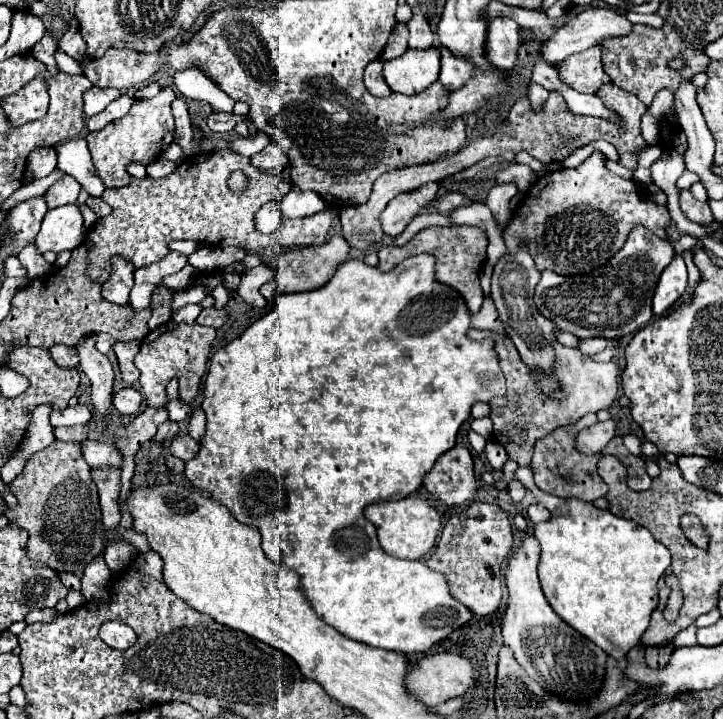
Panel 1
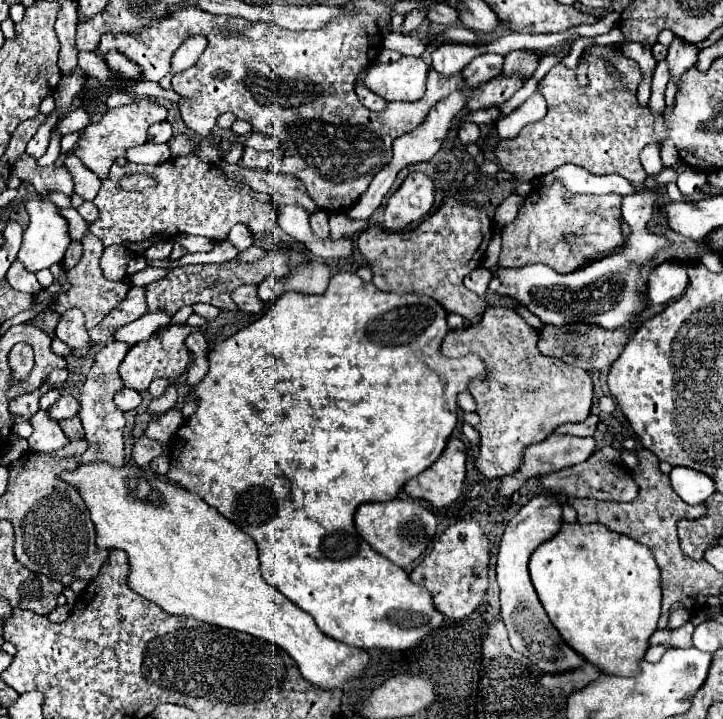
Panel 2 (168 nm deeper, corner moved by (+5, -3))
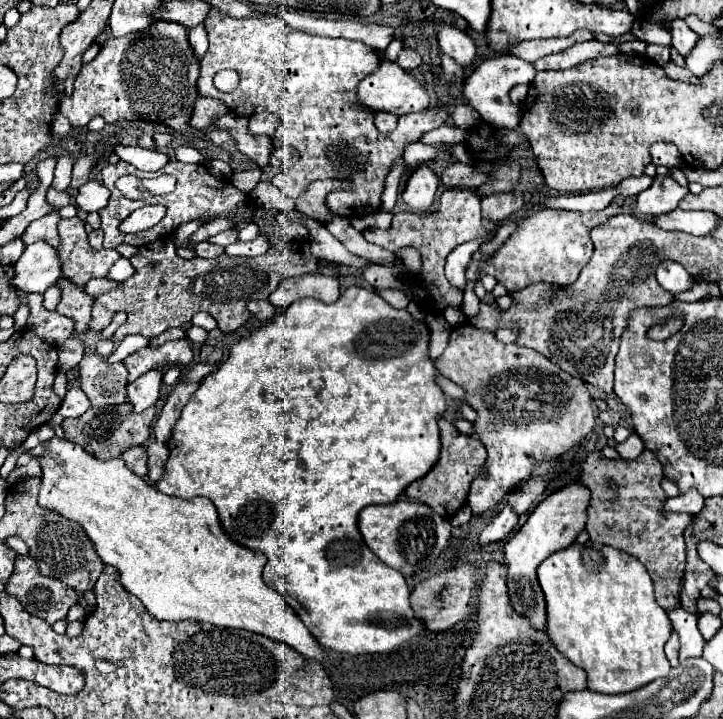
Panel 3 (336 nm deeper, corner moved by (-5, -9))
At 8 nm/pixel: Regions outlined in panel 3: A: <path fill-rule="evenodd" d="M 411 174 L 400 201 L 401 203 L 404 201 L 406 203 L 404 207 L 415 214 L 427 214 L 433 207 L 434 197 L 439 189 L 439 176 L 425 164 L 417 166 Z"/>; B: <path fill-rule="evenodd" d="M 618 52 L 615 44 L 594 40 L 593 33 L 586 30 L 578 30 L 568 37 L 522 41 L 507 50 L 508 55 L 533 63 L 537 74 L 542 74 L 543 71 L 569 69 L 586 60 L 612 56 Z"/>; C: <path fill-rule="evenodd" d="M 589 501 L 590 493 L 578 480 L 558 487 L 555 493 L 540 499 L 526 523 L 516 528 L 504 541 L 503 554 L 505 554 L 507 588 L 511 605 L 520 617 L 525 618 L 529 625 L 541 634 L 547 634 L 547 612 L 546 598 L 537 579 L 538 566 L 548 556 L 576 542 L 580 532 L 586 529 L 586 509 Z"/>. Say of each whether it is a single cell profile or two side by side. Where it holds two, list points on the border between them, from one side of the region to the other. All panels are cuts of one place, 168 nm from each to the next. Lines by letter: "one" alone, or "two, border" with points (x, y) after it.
A: one
B: two, border (593, 38), (577, 42), (561, 51), (541, 56), (534, 63)
C: one

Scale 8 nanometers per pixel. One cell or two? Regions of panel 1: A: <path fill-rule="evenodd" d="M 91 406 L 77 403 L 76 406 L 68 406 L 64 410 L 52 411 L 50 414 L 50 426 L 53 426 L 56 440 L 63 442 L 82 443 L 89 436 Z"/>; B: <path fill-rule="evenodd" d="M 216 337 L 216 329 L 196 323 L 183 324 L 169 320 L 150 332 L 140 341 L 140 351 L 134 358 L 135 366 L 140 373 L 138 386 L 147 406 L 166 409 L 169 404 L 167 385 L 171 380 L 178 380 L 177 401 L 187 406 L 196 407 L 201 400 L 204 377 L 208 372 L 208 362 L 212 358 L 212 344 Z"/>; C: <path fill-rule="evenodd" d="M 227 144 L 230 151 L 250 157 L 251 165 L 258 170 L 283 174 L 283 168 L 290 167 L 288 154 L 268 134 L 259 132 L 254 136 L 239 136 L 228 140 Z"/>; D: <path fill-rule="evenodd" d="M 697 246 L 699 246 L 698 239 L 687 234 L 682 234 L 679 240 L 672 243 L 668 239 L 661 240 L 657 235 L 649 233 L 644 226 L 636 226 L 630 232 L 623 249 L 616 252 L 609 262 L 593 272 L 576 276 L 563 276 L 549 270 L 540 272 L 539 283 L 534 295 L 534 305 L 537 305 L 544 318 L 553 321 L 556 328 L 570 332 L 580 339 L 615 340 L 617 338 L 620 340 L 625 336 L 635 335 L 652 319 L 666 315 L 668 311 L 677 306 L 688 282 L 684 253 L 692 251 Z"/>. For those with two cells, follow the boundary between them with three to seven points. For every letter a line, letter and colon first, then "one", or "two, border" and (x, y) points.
A: two, border (87, 425), (60, 426), (54, 429)
B: one
C: two, border (270, 139), (262, 149), (249, 156)
D: two, border (672, 243), (673, 258), (660, 273), (651, 298), (651, 311), (655, 317)

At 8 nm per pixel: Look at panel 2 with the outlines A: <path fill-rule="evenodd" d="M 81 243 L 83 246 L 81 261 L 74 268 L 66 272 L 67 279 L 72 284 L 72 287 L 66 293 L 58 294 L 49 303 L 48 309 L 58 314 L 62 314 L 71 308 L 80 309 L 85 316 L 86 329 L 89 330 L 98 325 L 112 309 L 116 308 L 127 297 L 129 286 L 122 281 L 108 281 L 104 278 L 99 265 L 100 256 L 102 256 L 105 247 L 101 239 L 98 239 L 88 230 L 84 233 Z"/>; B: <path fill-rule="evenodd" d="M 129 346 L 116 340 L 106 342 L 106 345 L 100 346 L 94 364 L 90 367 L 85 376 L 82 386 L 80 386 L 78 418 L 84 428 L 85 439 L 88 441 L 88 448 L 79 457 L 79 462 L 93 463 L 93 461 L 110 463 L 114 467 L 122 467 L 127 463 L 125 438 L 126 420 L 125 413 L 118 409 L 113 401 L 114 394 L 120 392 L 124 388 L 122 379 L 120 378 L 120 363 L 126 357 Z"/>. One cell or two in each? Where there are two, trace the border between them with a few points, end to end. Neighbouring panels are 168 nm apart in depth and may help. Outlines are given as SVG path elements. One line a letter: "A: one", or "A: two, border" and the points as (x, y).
A: one
B: one

